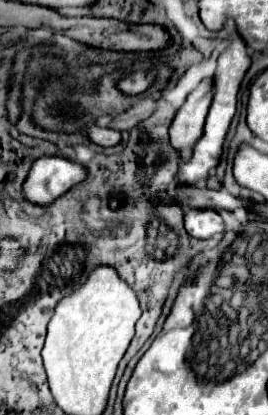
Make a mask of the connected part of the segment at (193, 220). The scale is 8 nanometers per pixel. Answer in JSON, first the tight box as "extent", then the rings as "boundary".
{"extent":[185,211,225,239],"boundary":[[[187,211],[185,213],[185,229],[195,239],[209,239],[215,233],[225,231],[223,217],[217,211]]]}

